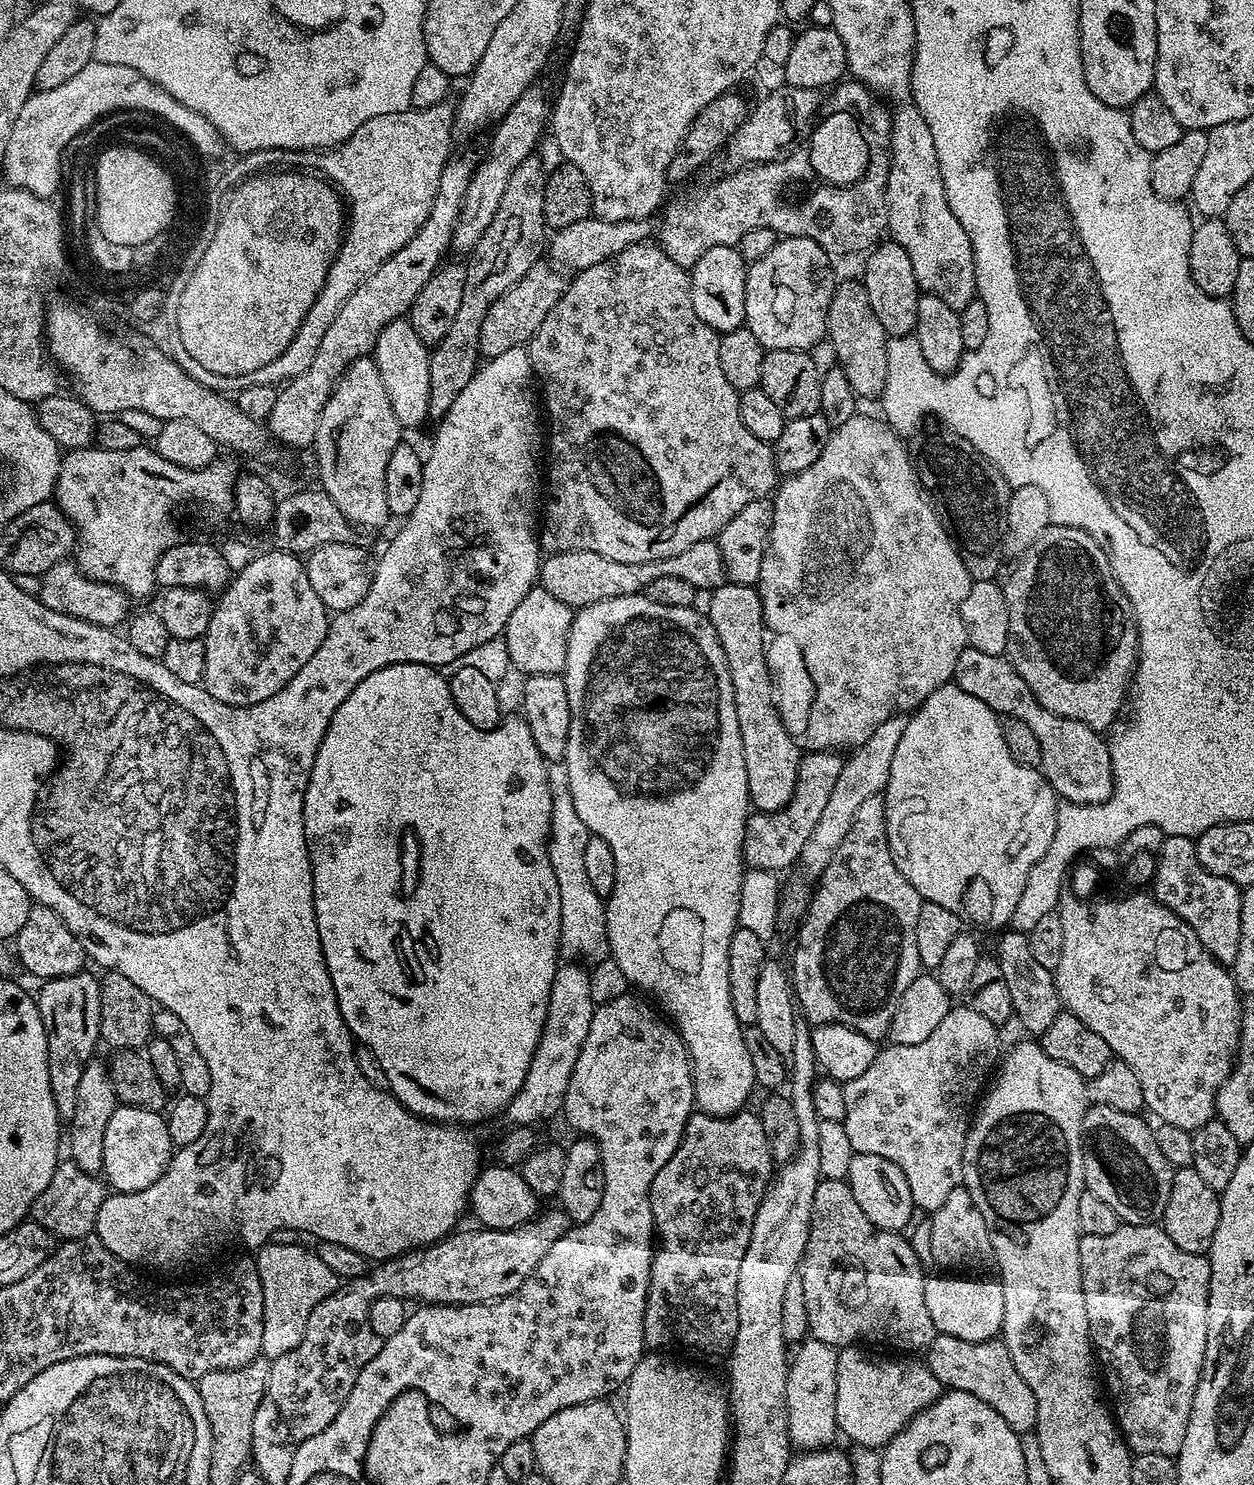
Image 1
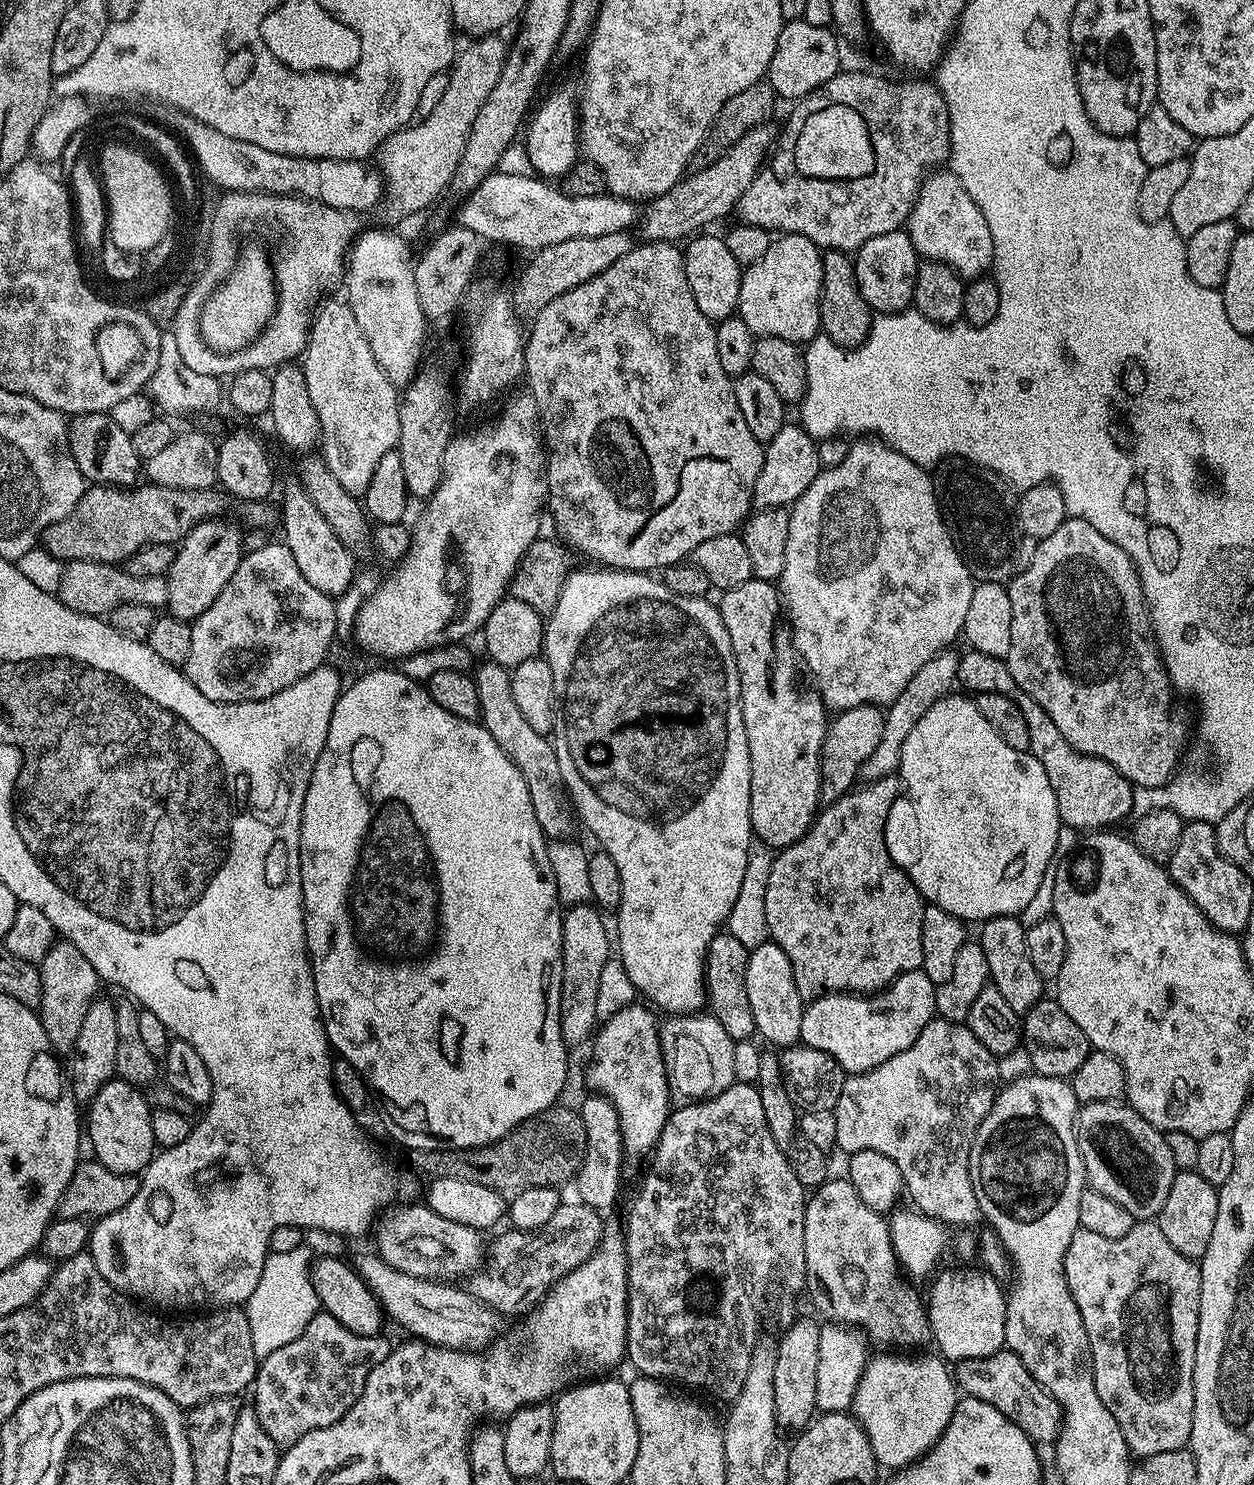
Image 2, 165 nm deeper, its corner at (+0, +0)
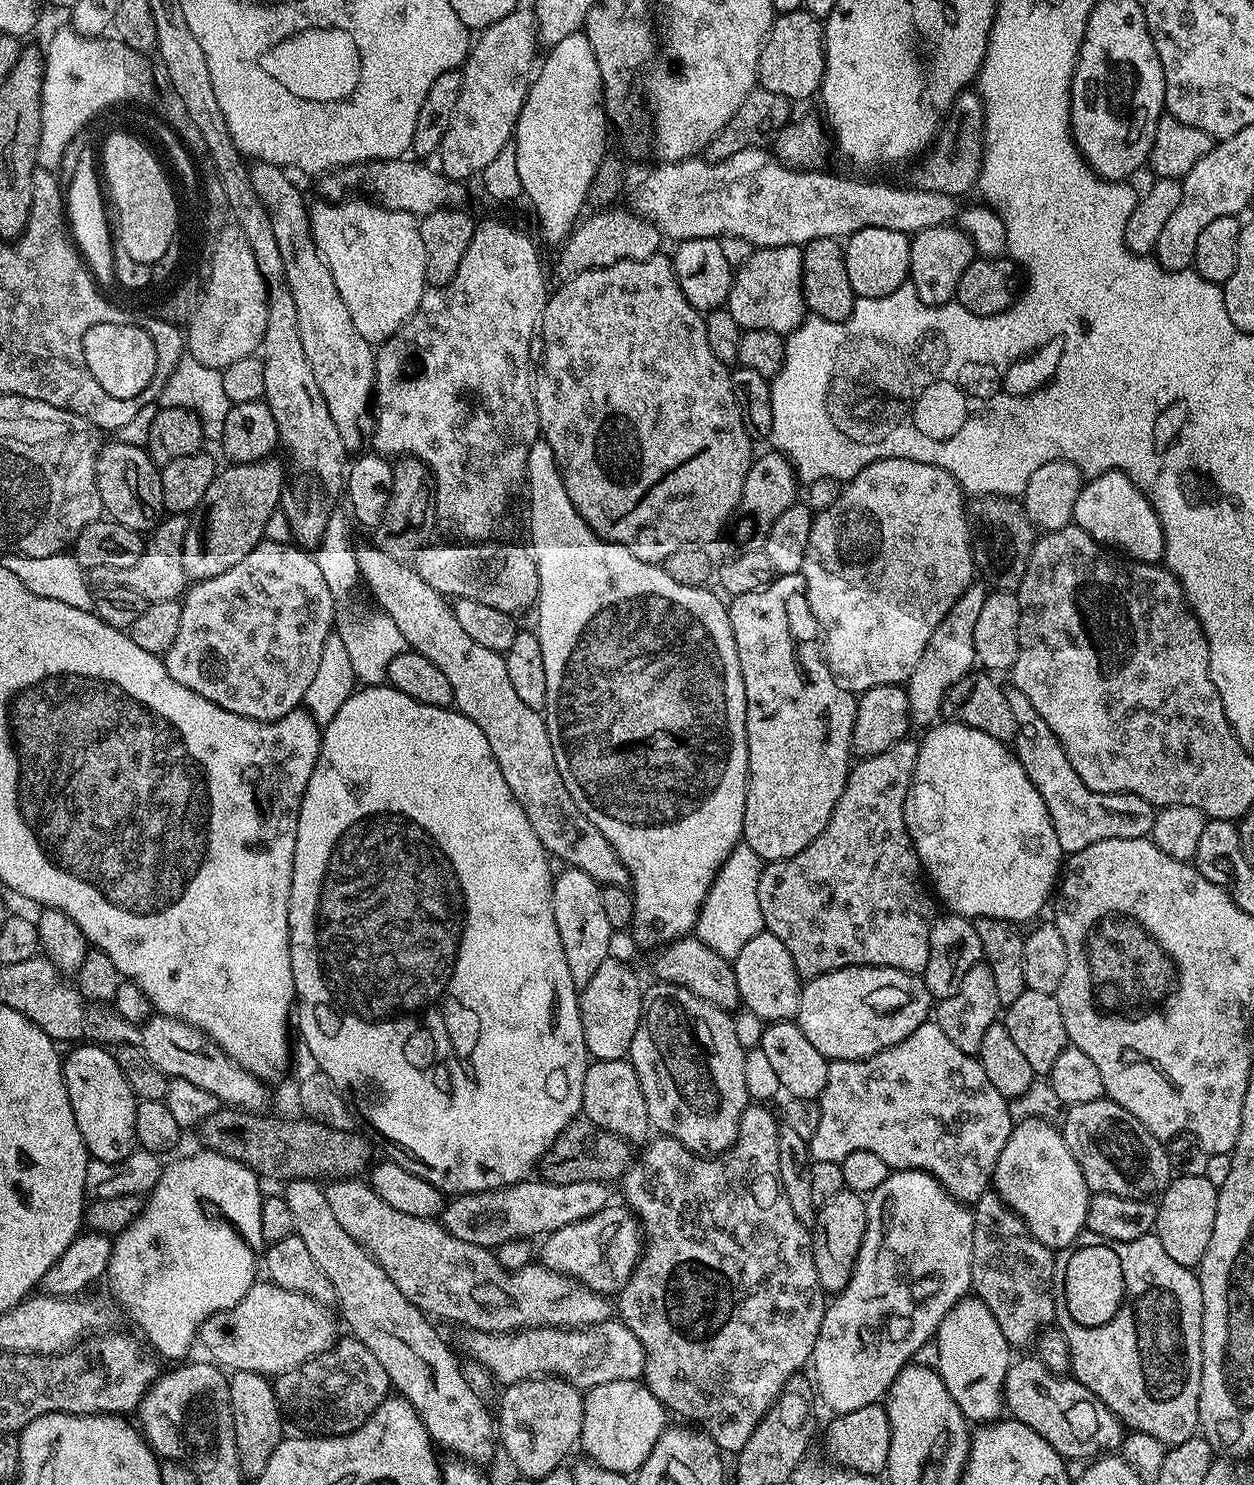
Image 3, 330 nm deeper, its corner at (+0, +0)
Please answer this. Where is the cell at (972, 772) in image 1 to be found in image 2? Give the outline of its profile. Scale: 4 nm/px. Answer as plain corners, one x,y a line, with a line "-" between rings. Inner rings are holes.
949,694
934,702
934,706
930,706
930,710
926,710
926,714
918,718
914,730
910,730
906,743
902,746
898,776
906,796
908,792
909,798
912,799
912,816
916,819
916,844
910,845
909,848
900,848
900,840
896,837
896,820
889,818
884,827
886,846
890,858
912,879
914,886
928,904
937,904
942,910
965,922
983,922
995,916
1019,917
1020,911
1029,904
1030,898
1034,898
1038,886
1042,886
1042,878
1053,867
1052,860
1054,861
1056,856
1056,843
1062,827
1058,802
1054,798
1050,778
1046,778
1046,770
1042,770
1042,762
1038,762
1038,758
1034,758
1029,751
1023,752
1014,750
1014,746
1006,746
1006,742
1002,742
1002,738
998,738
998,733
990,727
990,722
986,722
986,718
978,714
975,699
964,694
956,695

